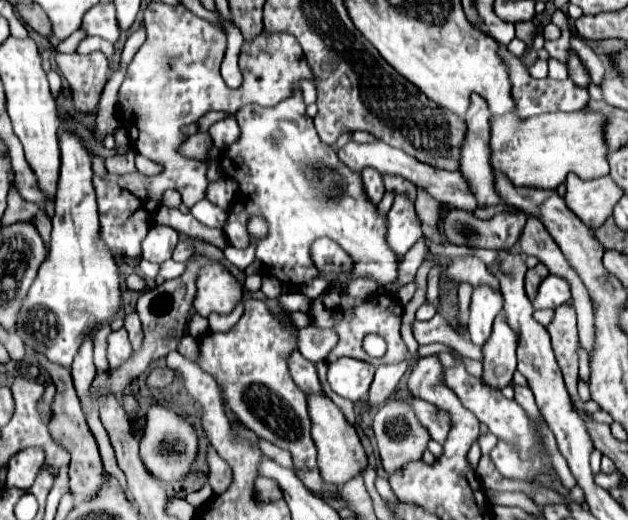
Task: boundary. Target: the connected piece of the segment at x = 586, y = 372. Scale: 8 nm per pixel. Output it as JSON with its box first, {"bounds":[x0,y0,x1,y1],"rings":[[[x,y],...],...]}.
{"bounds":[579,345,590,384],"rings":[[[579,345],[579,376],[588,384],[590,375],[590,361],[587,351]]]}

